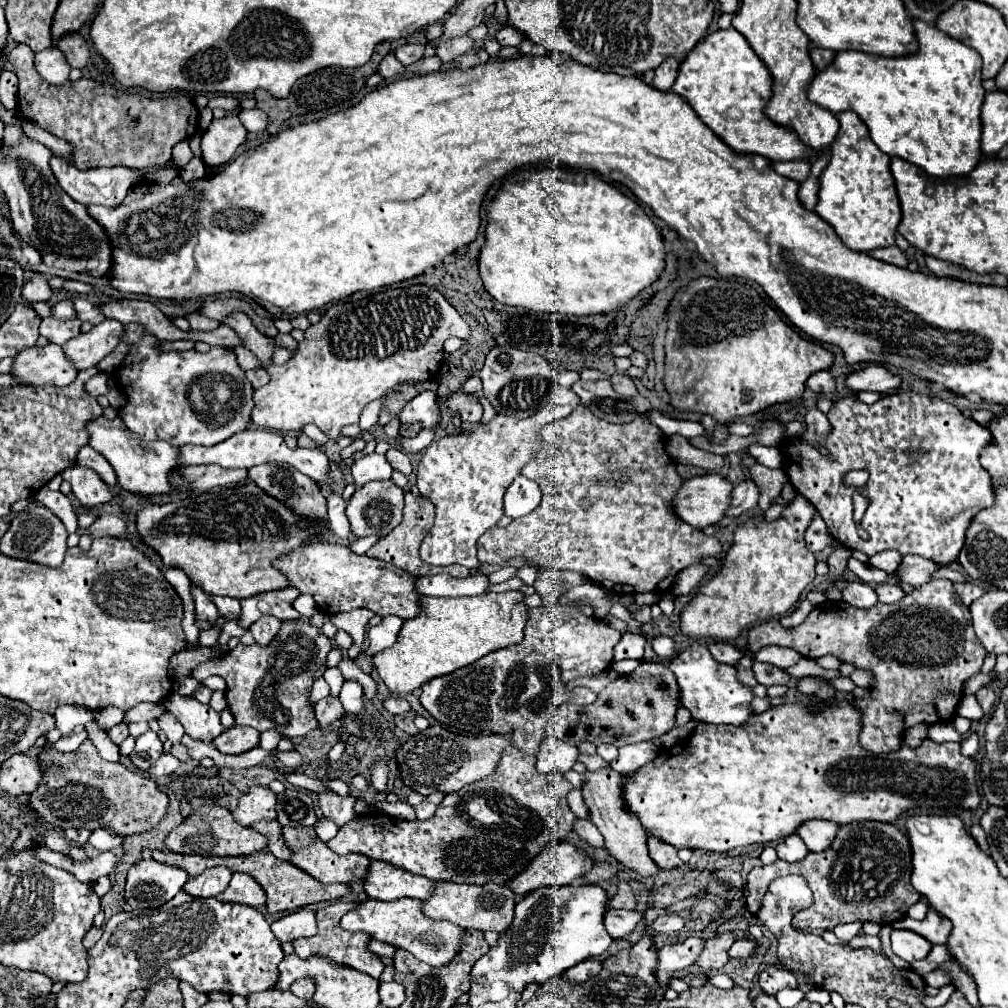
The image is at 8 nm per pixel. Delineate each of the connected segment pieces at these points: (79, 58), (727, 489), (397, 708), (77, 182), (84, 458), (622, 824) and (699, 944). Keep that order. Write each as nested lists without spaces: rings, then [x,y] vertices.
[[[69,32],[61,36],[57,48],[63,50],[67,60],[71,60],[71,68],[83,68],[89,62],[89,44],[79,32]]]
[[[715,472],[685,480],[675,496],[675,512],[695,528],[717,524],[727,516],[731,490],[733,484]]]
[[[391,696],[391,698],[387,698],[387,700],[383,702],[383,706],[385,706],[391,714],[405,714],[405,712],[411,708],[409,702],[403,700],[403,698],[399,698],[399,696]]]
[[[51,156],[49,160],[49,166],[57,180],[59,186],[75,200],[75,202],[81,202],[85,206],[89,204],[101,204],[101,206],[107,206],[107,208],[115,208],[119,206],[129,188],[139,182],[139,174],[133,172],[131,168],[121,168],[121,166],[113,166],[113,168],[91,168],[91,170],[79,170],[75,168],[69,160],[65,158],[59,158],[59,156]]]
[[[81,446],[79,454],[77,454],[77,464],[95,470],[109,488],[113,488],[113,486],[117,484],[115,472],[113,472],[113,468],[109,466],[109,462],[107,462],[99,452],[95,452],[91,446]]]
[[[601,770],[601,772],[585,772],[585,788],[583,788],[583,800],[589,806],[591,812],[591,822],[599,828],[599,832],[605,838],[605,848],[609,850],[611,856],[615,856],[621,864],[627,868],[639,872],[641,876],[655,876],[657,866],[651,862],[649,852],[647,852],[647,838],[645,830],[635,814],[627,808],[623,800],[623,778],[615,770]]]
[[[687,938],[679,944],[671,944],[671,946],[663,946],[659,952],[657,952],[657,966],[655,966],[655,978],[657,978],[657,984],[667,990],[669,988],[669,982],[675,978],[675,972],[677,970],[683,970],[683,968],[689,968],[697,962],[699,954],[703,952],[705,948],[705,940],[703,938]]]

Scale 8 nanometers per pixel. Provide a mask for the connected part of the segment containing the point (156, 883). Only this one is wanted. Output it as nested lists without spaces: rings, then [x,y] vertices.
[[[139,860],[131,866],[125,884],[125,900],[131,908],[159,908],[183,890],[189,880],[185,870],[159,864],[155,860]]]

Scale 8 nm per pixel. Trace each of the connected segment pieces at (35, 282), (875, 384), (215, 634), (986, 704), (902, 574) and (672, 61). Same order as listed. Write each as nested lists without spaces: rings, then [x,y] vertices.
[[[31,272],[27,276],[27,284],[23,286],[23,298],[27,302],[37,302],[37,300],[43,300],[47,302],[51,298],[53,290],[47,282],[47,276],[41,274],[41,272]]]
[[[869,364],[867,368],[855,370],[845,378],[845,386],[859,394],[859,392],[879,392],[879,394],[887,394],[895,388],[899,388],[901,384],[901,376],[897,376],[895,372],[891,372],[885,366],[879,364]]]
[[[213,626],[199,634],[199,642],[201,642],[201,646],[215,646],[219,642],[219,636],[221,636],[221,628]]]
[[[981,688],[979,692],[977,692],[977,702],[979,702],[979,706],[983,708],[983,712],[989,716],[991,714],[991,710],[993,710],[993,704],[995,704],[995,692],[991,690],[991,688]]]
[[[903,556],[903,560],[899,562],[895,574],[901,582],[907,582],[911,586],[921,586],[921,584],[929,582],[929,578],[935,570],[937,570],[935,562],[927,562],[927,558]]]
[[[669,56],[657,70],[655,70],[655,80],[653,86],[659,90],[671,90],[675,78],[677,78],[677,70],[679,70],[679,60],[675,56]]]

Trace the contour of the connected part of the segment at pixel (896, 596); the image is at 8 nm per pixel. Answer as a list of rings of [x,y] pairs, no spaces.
[[[885,582],[885,584],[877,586],[875,592],[879,594],[879,600],[885,602],[885,604],[895,604],[895,602],[899,602],[899,600],[905,598],[903,588],[897,586],[897,584],[891,584],[891,582]]]

